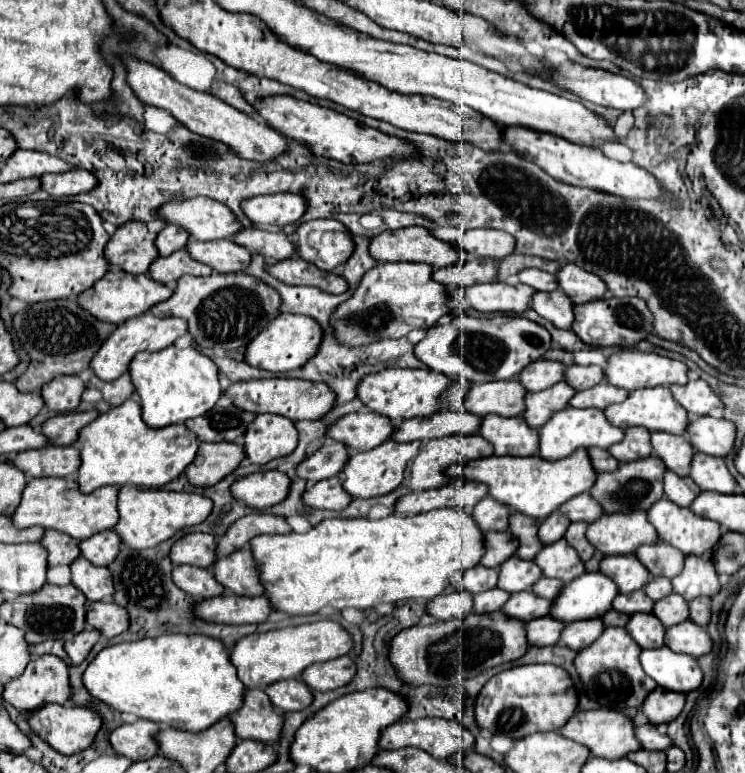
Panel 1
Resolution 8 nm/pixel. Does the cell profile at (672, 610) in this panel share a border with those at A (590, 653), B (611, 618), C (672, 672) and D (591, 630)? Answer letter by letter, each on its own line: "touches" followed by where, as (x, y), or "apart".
A: apart
B: apart
C: apart
D: apart

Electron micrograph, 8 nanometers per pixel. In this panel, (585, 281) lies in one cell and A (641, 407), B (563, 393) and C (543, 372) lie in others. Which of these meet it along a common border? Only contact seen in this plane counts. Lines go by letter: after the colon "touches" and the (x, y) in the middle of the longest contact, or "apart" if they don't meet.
A: apart
B: apart
C: apart

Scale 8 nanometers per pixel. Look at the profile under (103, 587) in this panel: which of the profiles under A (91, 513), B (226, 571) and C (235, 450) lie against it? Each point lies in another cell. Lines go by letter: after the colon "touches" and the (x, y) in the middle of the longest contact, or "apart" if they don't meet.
A: apart
B: apart
C: apart

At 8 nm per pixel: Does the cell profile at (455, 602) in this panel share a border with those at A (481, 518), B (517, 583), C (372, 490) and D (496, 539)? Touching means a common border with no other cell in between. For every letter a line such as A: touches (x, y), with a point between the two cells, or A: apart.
A: apart
B: apart
C: apart
D: apart

